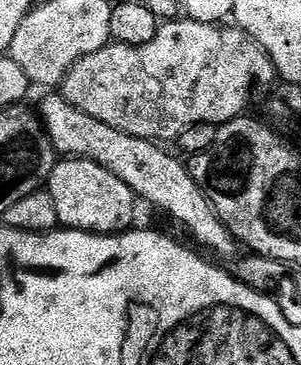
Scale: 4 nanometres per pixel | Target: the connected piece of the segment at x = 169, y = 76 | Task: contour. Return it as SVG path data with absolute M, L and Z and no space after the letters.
M191 18L163 21L156 36L148 44L120 46L107 44L100 52L84 56L66 73L60 93L80 112L124 132L128 136L143 138L155 144L170 144L192 124L212 124L220 127L233 118L241 118L250 106L254 86L270 86L276 82L276 71L272 60L243 30L229 25L213 26L193 22Z

